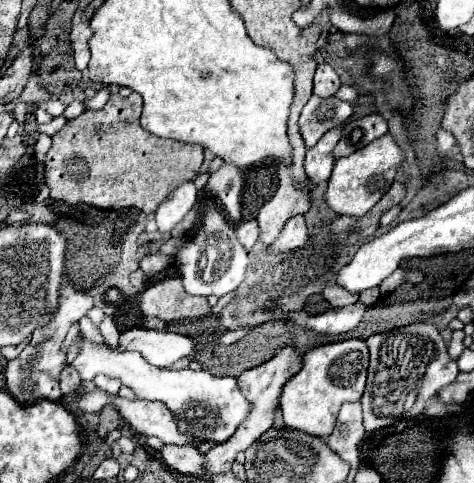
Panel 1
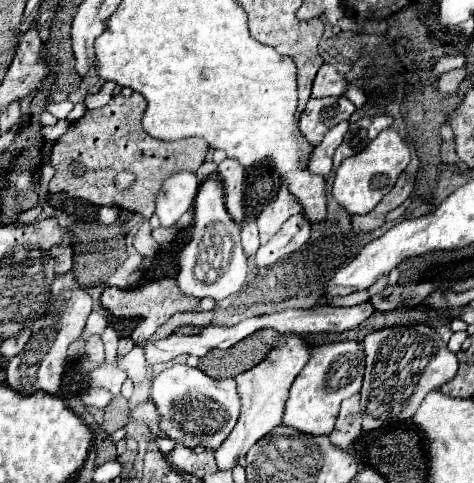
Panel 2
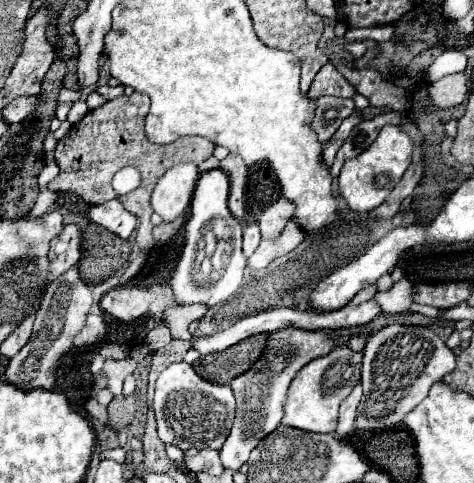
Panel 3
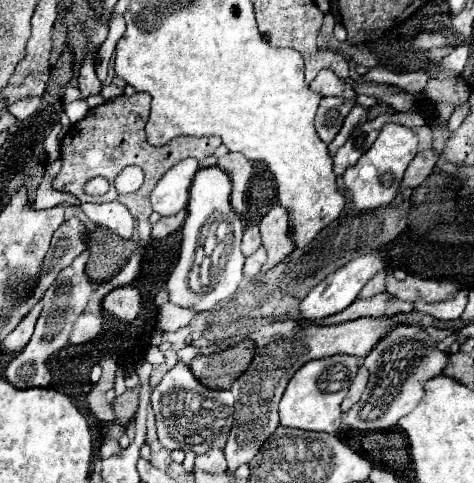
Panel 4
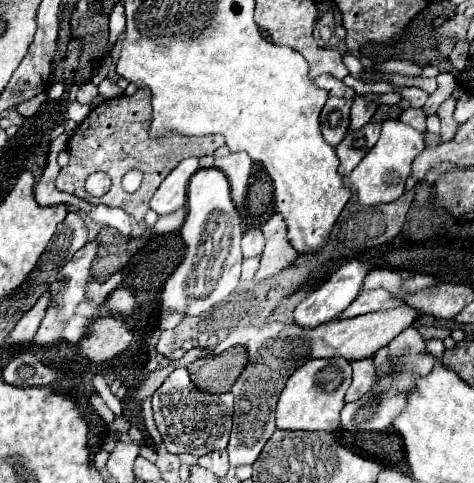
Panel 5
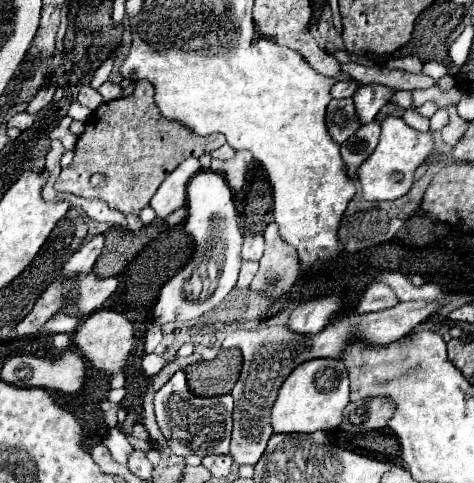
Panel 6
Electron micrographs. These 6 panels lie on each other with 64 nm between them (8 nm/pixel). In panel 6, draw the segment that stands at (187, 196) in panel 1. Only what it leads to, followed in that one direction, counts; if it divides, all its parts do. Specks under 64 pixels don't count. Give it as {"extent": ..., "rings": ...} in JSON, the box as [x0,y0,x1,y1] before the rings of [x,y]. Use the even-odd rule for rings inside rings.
{"extent":[150,158,202,218],"rings":[[[186,158],[176,170],[166,176],[166,180],[160,184],[150,200],[150,206],[154,208],[158,218],[166,218],[186,204],[186,186],[200,170],[202,168],[198,158]]]}

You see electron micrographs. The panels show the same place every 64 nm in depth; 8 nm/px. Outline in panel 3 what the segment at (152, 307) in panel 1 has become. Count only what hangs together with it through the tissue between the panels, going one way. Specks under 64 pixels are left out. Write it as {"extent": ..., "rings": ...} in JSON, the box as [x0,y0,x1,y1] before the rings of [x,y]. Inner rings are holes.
{"extent":[100,284,176,340],"rings":[[[154,284],[150,288],[116,286],[104,294],[100,306],[122,322],[134,321],[140,316],[149,316],[149,323],[141,334],[144,340],[148,333],[161,324],[164,308],[176,304],[172,300],[172,288],[168,284]]]}

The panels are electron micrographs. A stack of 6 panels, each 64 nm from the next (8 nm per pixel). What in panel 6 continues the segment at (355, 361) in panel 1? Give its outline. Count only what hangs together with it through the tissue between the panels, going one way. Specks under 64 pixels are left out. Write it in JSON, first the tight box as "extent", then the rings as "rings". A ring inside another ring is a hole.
{"extent":[270,358,348,434],"rings":[[[322,358],[322,360],[308,360],[298,364],[288,378],[284,380],[284,384],[278,390],[278,398],[272,406],[270,412],[270,424],[272,430],[276,434],[312,434],[318,430],[334,430],[338,428],[340,420],[342,420],[342,410],[348,404],[348,372],[342,360],[338,358]]]}

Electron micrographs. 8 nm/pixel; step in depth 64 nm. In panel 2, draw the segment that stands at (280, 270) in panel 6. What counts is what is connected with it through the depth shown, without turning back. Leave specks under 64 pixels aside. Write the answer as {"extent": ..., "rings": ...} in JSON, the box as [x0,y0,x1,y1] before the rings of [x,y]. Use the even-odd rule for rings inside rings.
{"extent":[258,186,302,244],"rings":[[[282,186],[282,190],[276,196],[276,200],[272,200],[258,216],[258,228],[260,228],[262,244],[268,238],[272,238],[290,216],[300,214],[300,212],[302,212],[300,202],[286,190],[286,186]]]}

